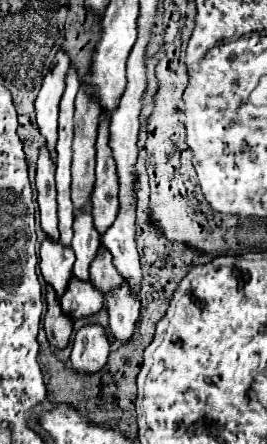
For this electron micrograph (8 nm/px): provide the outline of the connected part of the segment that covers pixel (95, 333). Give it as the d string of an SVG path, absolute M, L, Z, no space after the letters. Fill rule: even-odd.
M84 325L74 335L74 349L70 363L74 371L96 373L106 365L110 353L110 339L102 325Z

